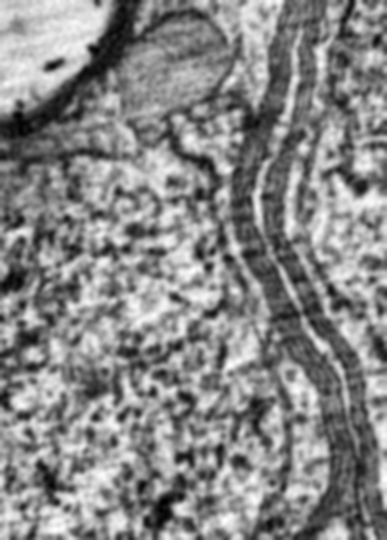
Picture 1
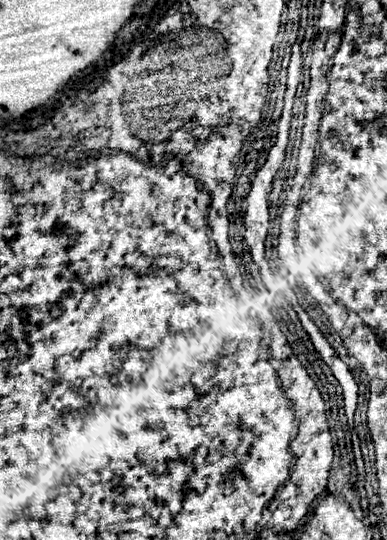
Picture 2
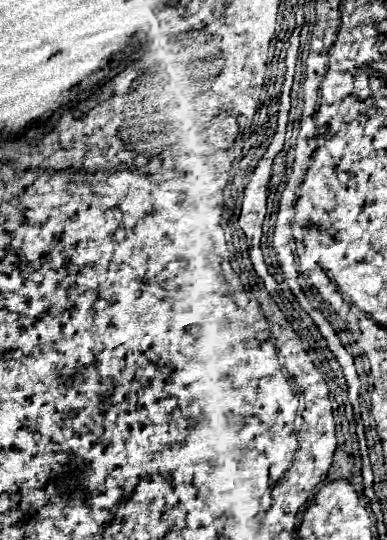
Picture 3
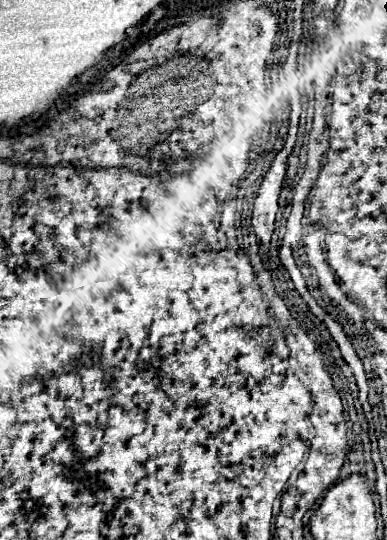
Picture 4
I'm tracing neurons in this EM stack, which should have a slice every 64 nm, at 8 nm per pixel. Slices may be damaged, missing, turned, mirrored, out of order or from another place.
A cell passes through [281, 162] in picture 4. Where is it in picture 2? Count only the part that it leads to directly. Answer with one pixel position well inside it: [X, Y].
[257, 218]

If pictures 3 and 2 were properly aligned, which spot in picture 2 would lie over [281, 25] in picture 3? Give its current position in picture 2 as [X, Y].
[287, 34]

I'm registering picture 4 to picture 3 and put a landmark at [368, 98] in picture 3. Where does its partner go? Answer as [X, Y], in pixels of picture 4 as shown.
[376, 99]

